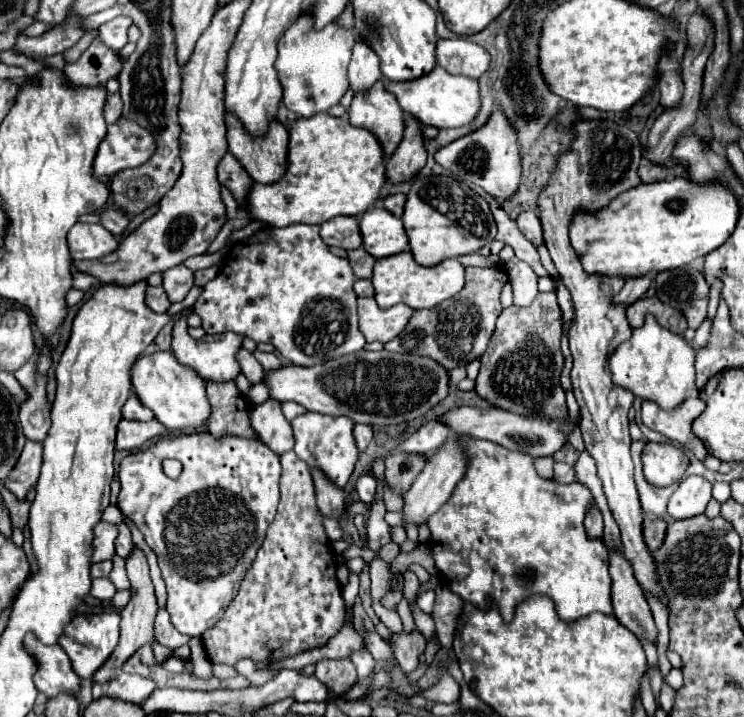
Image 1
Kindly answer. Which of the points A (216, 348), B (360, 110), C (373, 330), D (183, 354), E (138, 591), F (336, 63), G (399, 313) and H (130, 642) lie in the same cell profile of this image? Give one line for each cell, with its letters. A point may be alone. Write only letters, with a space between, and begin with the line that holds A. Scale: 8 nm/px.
A D
B
C G
E H
F

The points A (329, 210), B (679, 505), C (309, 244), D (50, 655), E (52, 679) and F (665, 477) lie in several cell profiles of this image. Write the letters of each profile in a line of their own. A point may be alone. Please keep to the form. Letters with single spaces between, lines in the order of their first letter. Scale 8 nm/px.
A
B
C
D E
F

